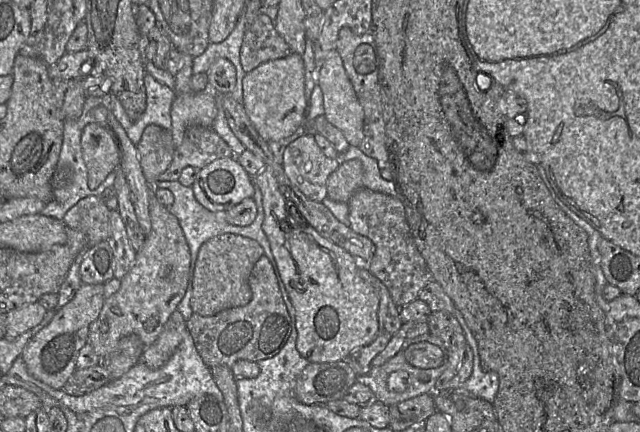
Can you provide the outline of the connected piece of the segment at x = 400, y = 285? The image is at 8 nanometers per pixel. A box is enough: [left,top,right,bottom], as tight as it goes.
[348,187,433,308]

